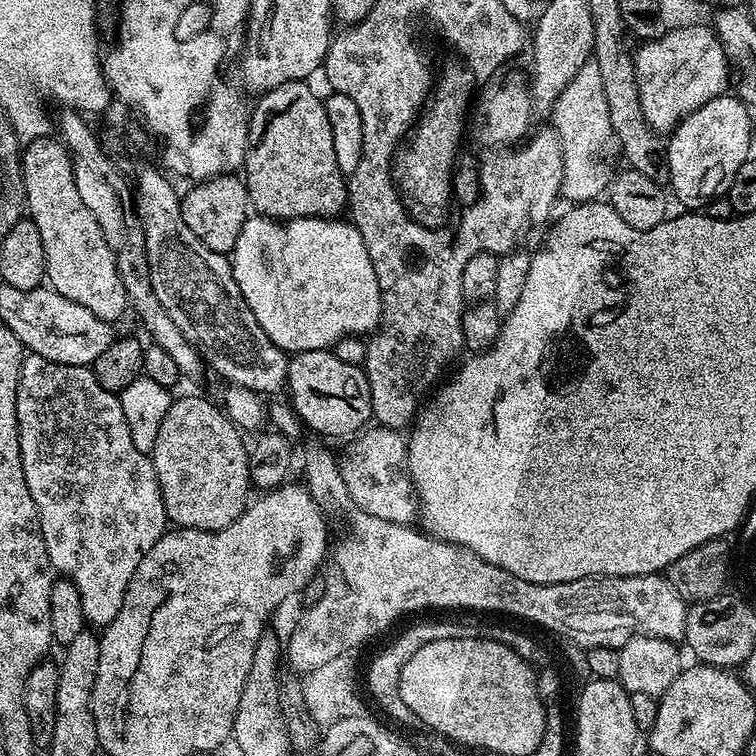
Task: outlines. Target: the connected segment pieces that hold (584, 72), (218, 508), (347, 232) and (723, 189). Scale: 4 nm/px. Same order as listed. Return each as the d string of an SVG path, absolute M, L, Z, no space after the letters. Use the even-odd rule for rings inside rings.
M589 59L562 90L552 105L552 121L563 144L563 180L561 197L569 203L597 201L609 188L612 177L610 160L616 154L618 141L610 122L605 83L595 59Z
M204 396L173 399L150 453L168 511L168 519L173 525L196 528L200 532L217 532L233 524L244 513L250 503L250 448L248 444L244 445L244 436L245 433L237 427L219 403L211 404Z
M252 214L242 226L238 242L234 242L230 259L238 290L242 290L242 298L246 298L250 310L254 310L258 326L266 330L266 338L270 338L270 342L274 342L274 346L278 346L286 354L306 350L332 350L345 337L364 338L381 327L386 305L378 274L374 274L374 262L356 225L347 219L340 219L344 218L273 218Z
M725 94L722 96L715 96L710 98L710 102L706 102L698 110L694 110L688 116L685 116L675 128L672 129L670 135L666 140L666 159L668 162L668 184L670 185L671 195L680 204L685 204L685 209L688 210L700 210L711 203L713 199L719 196L725 195L727 193L729 186L734 182L734 178L738 174L738 170L743 166L743 164L750 159L750 153L748 152L752 148L752 116L753 113L750 111L747 104L740 99L739 96L735 94Z

